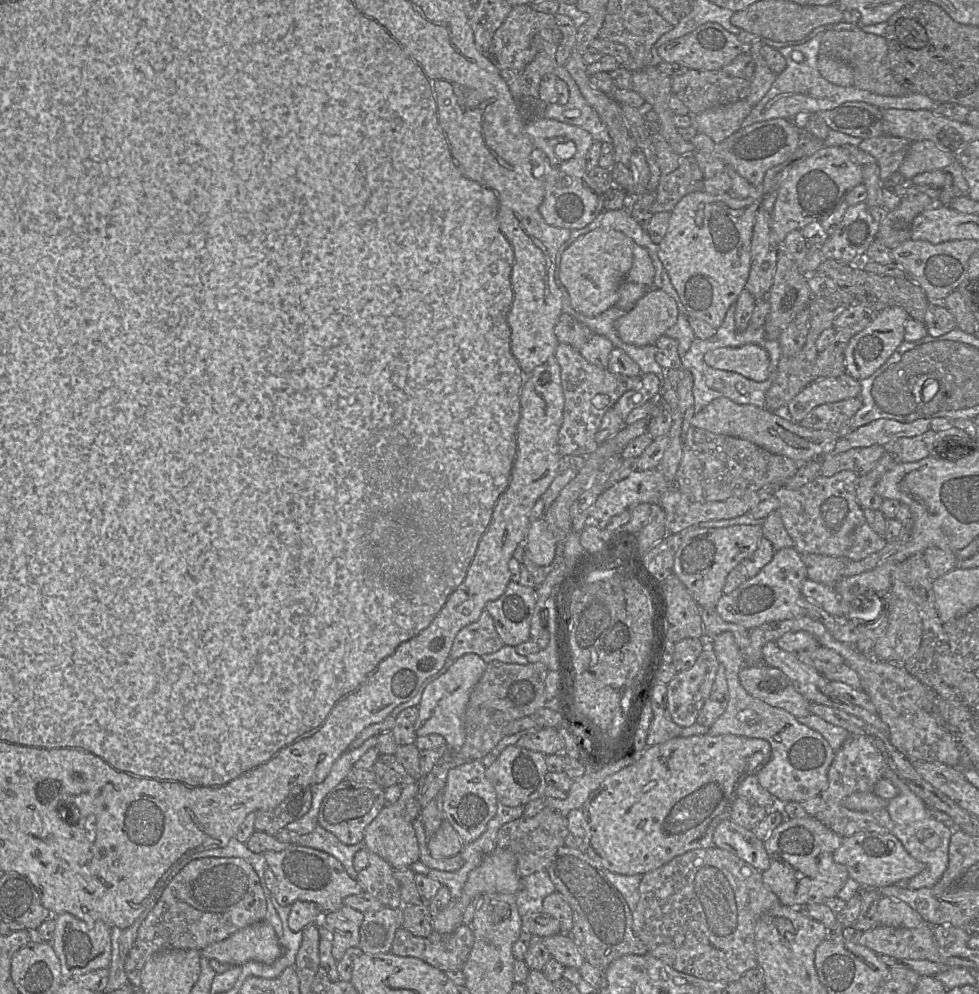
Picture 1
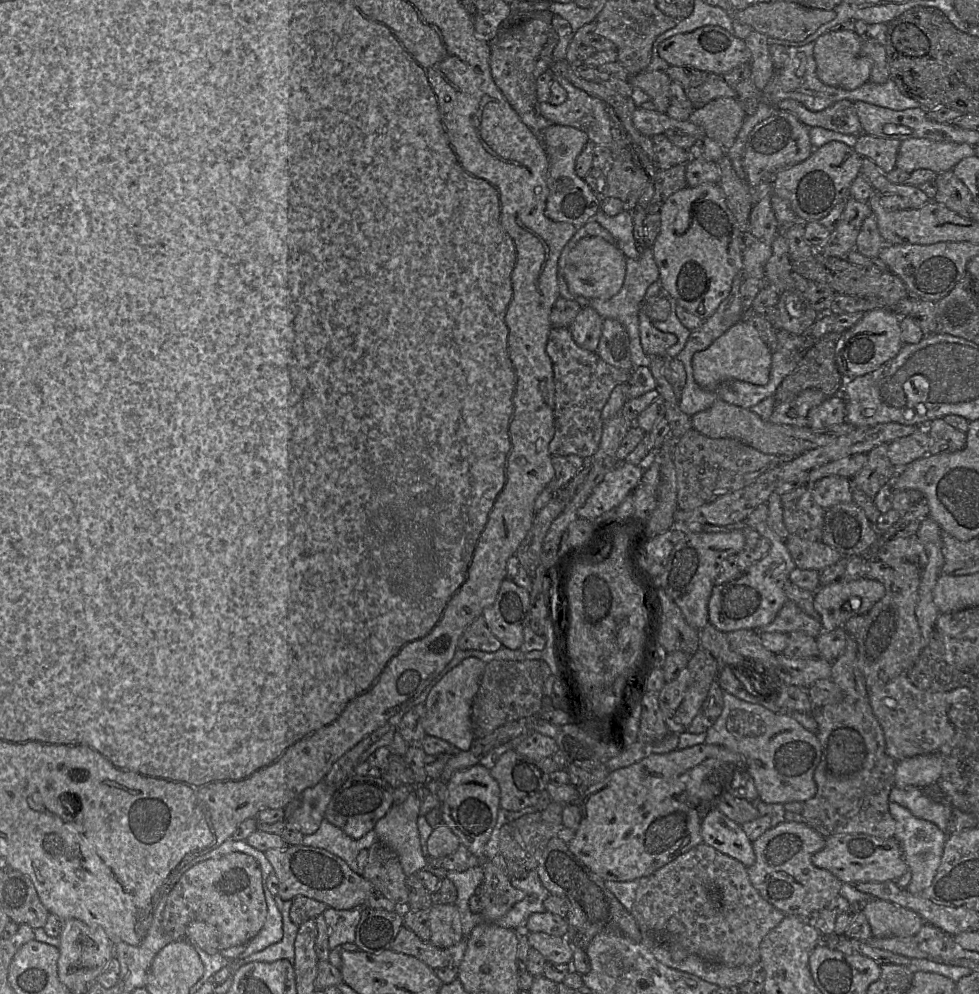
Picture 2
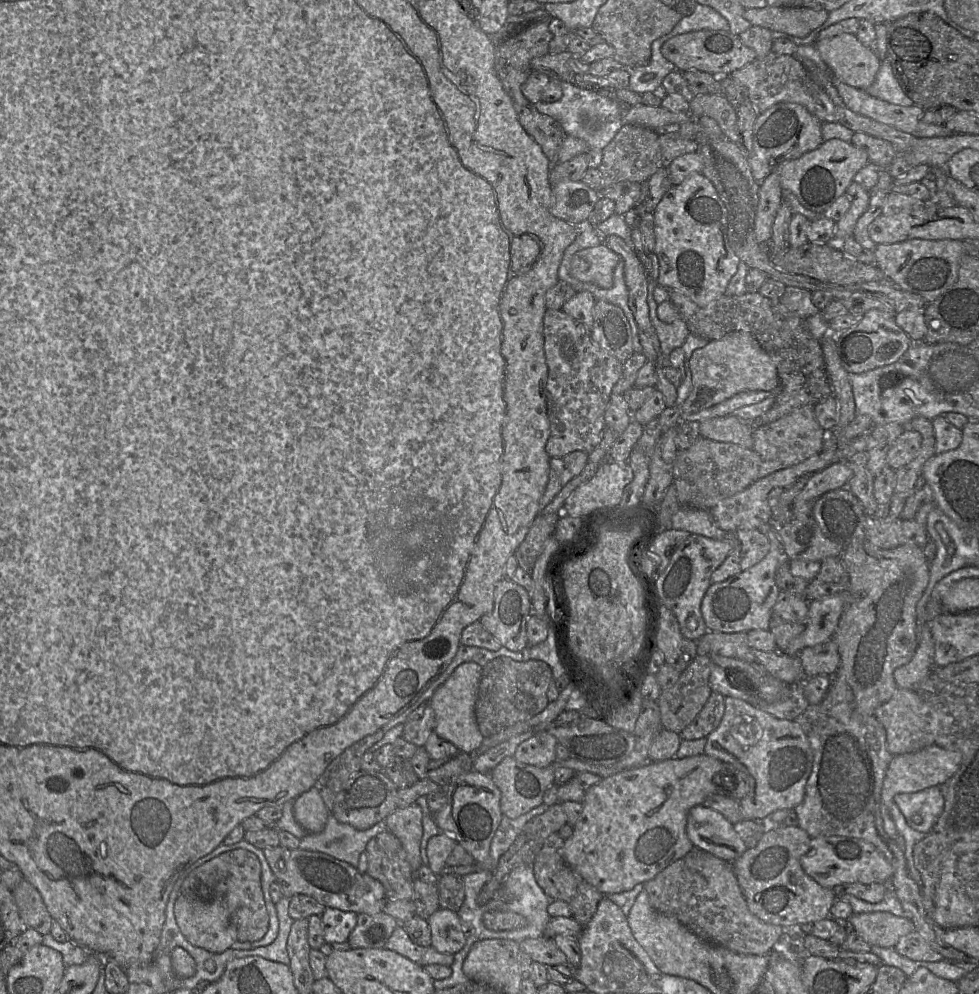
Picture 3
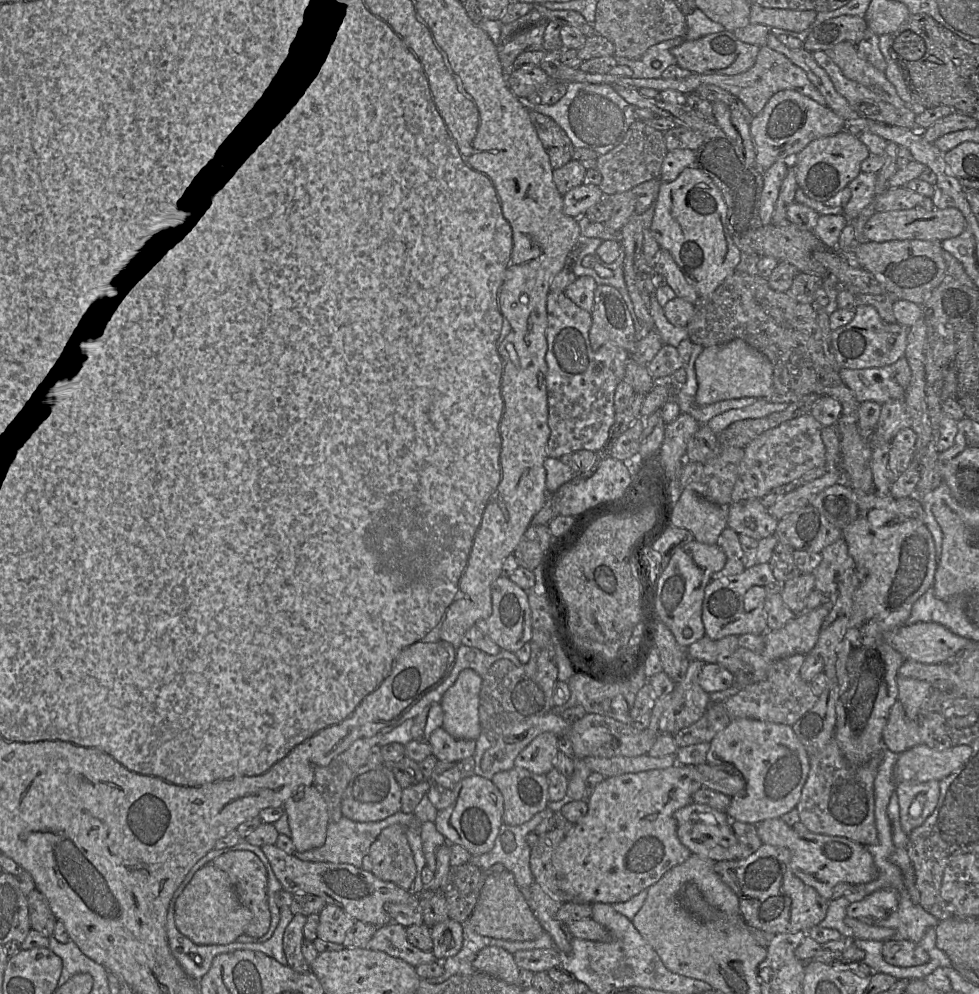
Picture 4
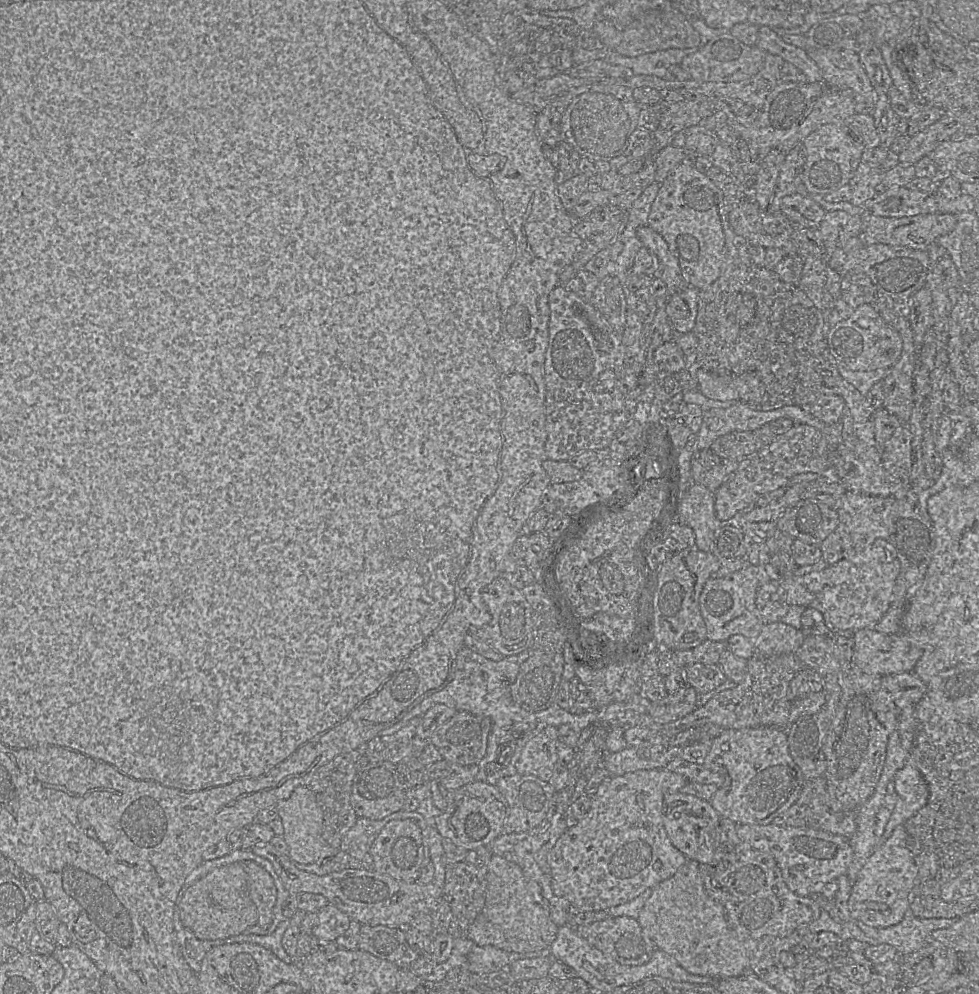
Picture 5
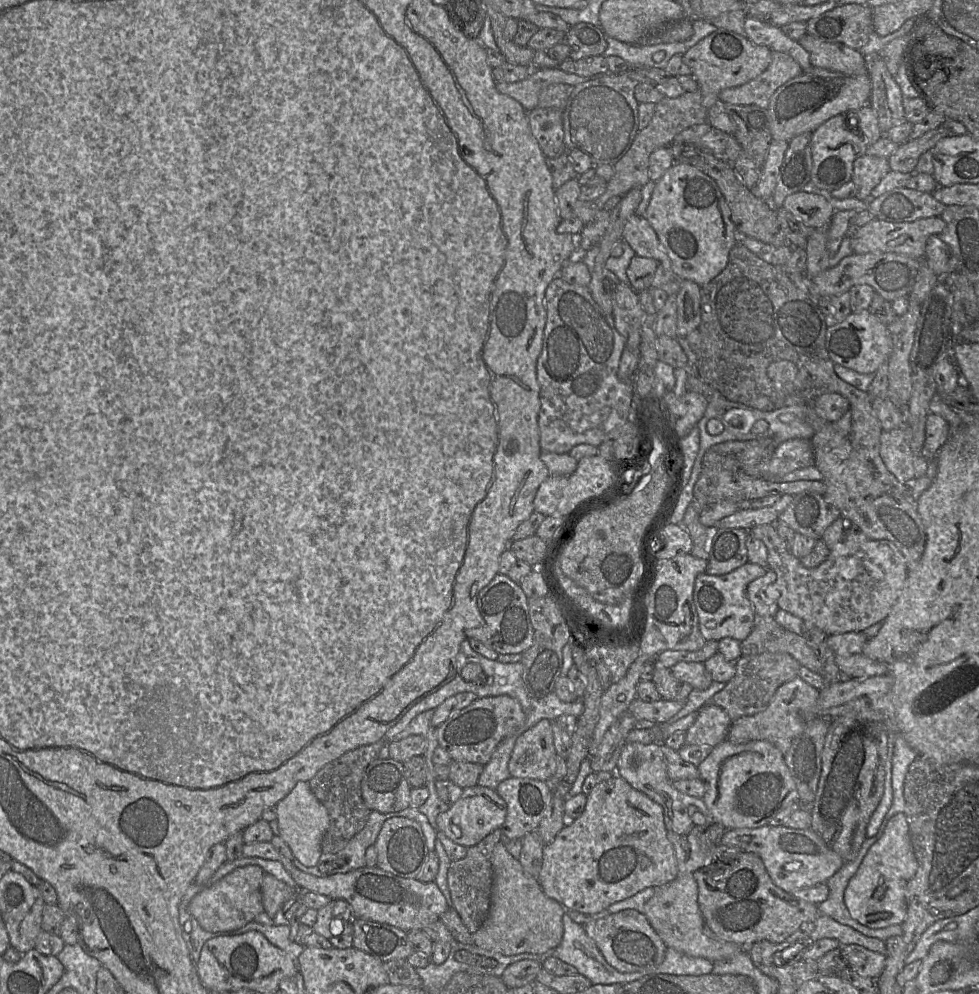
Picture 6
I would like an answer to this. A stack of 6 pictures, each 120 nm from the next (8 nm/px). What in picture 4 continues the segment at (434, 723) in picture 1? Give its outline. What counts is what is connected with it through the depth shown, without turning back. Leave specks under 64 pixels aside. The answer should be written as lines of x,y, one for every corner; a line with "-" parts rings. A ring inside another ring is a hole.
464,669
440,701
443,710
442,728
456,739
477,740
480,735
479,703
482,681
474,670

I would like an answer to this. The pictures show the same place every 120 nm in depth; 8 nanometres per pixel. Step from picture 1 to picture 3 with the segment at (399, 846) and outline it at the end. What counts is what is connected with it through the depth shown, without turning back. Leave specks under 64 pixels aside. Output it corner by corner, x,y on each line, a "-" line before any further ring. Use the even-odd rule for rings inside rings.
413,803
405,808
396,808
385,819
387,830
401,842
413,872
423,864
420,854
420,843
423,834
422,809

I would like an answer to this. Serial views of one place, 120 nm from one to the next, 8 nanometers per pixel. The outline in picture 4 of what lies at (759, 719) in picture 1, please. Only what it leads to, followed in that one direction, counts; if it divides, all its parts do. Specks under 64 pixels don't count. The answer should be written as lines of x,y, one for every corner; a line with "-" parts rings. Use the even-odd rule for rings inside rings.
738,718
730,721
710,742
706,763
718,766
733,766
745,779
745,789
731,797
725,813
730,820
756,825
772,818
780,818
796,808
802,788
810,771
809,756
805,747
797,738
792,726
764,722
749,718

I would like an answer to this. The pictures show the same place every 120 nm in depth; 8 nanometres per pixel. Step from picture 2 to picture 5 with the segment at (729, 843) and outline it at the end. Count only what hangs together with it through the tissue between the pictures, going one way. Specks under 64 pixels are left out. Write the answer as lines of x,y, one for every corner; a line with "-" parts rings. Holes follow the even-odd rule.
668,793
663,799
663,825
672,845
685,855
687,860
699,864
712,864
714,852
719,845
720,815
705,800
692,795

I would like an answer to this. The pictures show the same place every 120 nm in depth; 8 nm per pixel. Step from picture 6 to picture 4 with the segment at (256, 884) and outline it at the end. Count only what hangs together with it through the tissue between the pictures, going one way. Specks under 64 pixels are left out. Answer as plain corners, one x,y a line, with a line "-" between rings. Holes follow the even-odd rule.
209,862
199,869
175,903
175,924
181,934
198,945
227,945
245,933
253,917
241,904
229,875

